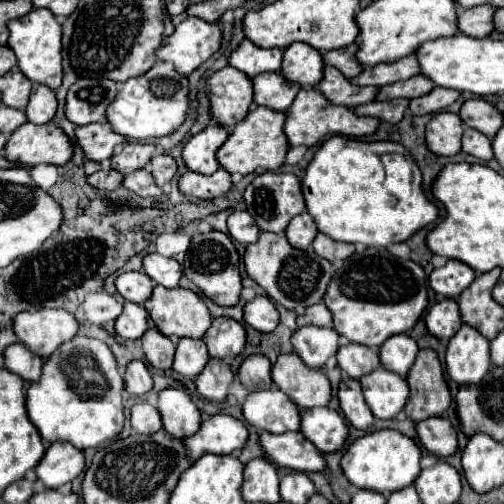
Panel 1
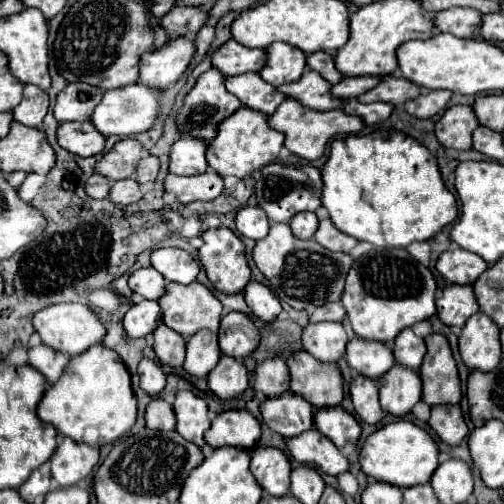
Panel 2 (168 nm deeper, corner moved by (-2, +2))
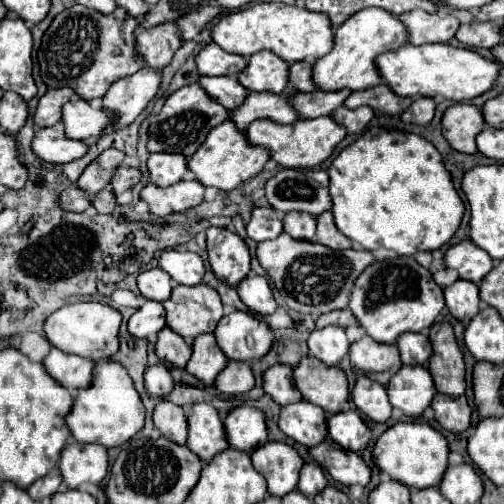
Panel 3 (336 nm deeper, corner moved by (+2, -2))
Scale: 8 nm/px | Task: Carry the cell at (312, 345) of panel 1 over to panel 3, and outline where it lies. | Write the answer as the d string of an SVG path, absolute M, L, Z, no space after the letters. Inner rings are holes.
M325 326L321 330L313 330L309 340L309 354L317 360L323 360L327 366L337 366L341 358L349 352L349 340L341 326Z

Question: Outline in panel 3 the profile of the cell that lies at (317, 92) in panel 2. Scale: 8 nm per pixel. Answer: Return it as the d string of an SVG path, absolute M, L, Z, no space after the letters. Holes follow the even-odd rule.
M295 88L281 92L279 96L275 96L273 92L249 92L243 106L233 110L229 118L241 130L245 130L257 118L269 118L279 124L293 124L295 120L299 120L299 116L295 116L295 108L287 104L287 96L293 96L293 94L295 94Z

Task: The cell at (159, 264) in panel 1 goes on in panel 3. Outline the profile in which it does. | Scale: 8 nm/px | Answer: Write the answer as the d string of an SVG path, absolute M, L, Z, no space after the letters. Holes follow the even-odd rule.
M181 250L163 252L159 258L159 268L165 270L175 284L185 284L185 286L199 284L205 274L205 264L201 256Z

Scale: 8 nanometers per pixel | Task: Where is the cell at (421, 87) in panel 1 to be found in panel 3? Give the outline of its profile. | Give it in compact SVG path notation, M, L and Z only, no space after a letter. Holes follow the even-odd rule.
M379 84L373 90L361 90L361 92L351 92L351 96L345 100L347 108L359 108L359 106L371 106L377 112L383 114L403 114L411 106L411 98L401 98L387 88L387 84Z

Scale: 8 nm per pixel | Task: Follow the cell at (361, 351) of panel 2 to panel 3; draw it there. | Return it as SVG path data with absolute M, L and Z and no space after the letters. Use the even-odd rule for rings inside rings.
M369 336L353 342L349 348L349 360L355 374L369 376L379 384L387 384L389 378L401 368L399 350L395 344L379 344Z

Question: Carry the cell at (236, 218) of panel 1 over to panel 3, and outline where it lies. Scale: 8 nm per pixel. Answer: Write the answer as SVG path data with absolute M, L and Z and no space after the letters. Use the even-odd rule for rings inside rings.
M253 208L247 224L247 236L255 242L277 238L283 232L281 216L273 208Z

